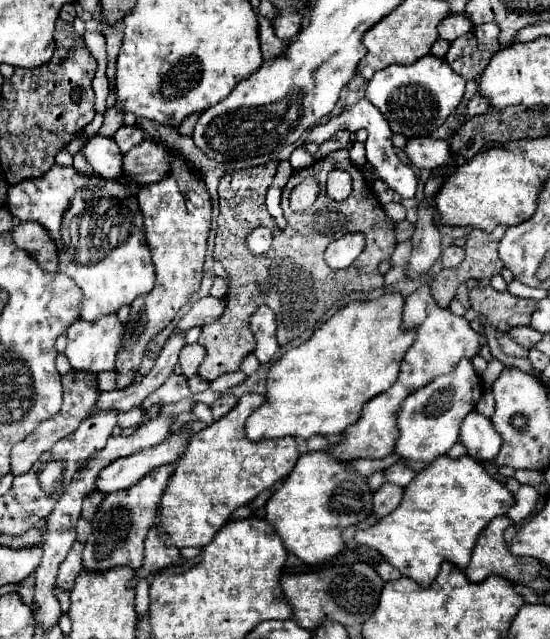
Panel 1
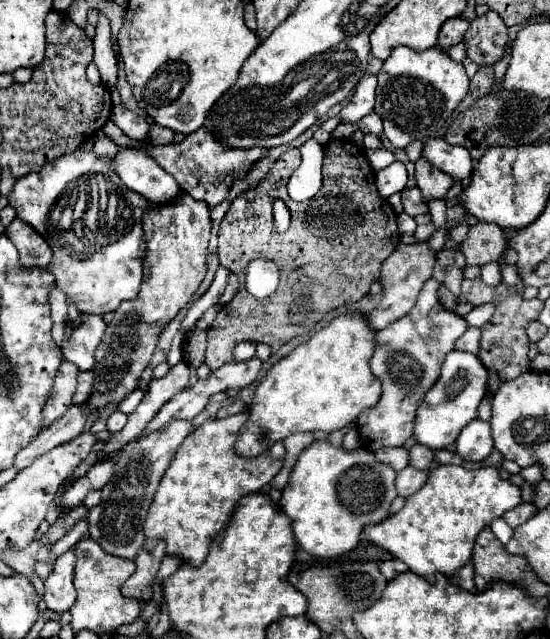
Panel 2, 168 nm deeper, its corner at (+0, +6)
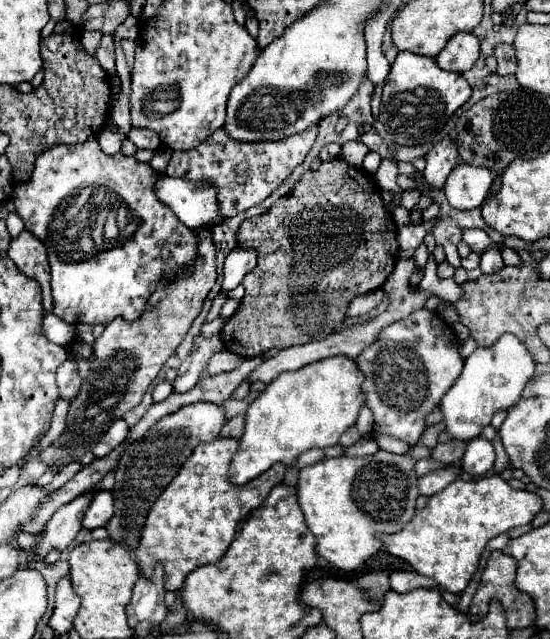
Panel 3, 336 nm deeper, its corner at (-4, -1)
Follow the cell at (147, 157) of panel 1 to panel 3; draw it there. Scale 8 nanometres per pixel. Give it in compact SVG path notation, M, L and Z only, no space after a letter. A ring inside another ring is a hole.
M317 125L307 127L303 133L279 139L279 141L257 141L243 143L229 139L223 129L217 129L209 139L205 139L199 147L187 151L175 151L165 175L181 177L187 181L213 181L219 193L221 213L233 217L241 211L247 211L259 203L263 203L283 181L289 179L293 169L303 163L315 137L319 133Z

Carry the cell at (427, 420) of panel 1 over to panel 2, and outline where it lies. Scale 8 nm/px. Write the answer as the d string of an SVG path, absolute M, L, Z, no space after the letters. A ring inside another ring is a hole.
M451 350L443 362L443 370L439 380L433 384L433 388L425 394L417 408L413 438L417 444L427 446L431 450L441 450L451 446L461 428L477 418L477 406L481 398L487 392L487 368L481 364L481 360L469 352L463 350Z

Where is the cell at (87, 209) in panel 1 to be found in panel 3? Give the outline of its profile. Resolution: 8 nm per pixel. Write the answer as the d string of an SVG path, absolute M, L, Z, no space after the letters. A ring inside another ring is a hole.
M89 137L79 145L55 145L43 151L35 161L31 179L15 187L15 211L25 221L25 229L47 247L53 269L53 313L57 317L67 323L89 325L109 325L115 317L129 323L137 321L159 281L173 277L179 267L187 271L197 261L197 235L155 195L153 183L159 177L159 171L153 171L149 163L139 163L135 157L105 155L97 139Z

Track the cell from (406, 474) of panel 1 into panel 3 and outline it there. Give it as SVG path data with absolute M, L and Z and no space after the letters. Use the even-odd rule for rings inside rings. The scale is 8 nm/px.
M451 439L449 443L439 443L435 449L433 449L433 459L441 461L443 465L451 465L451 463L459 463L463 453L465 453L465 441L459 441L459 439Z

